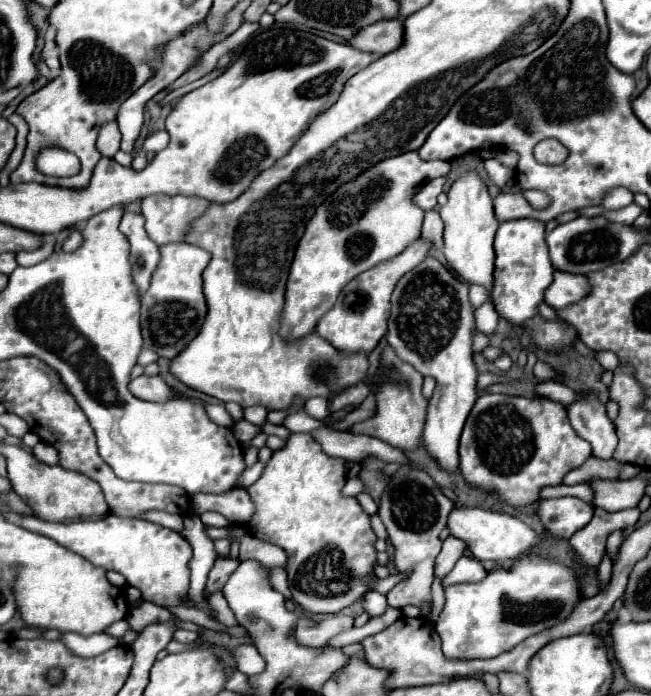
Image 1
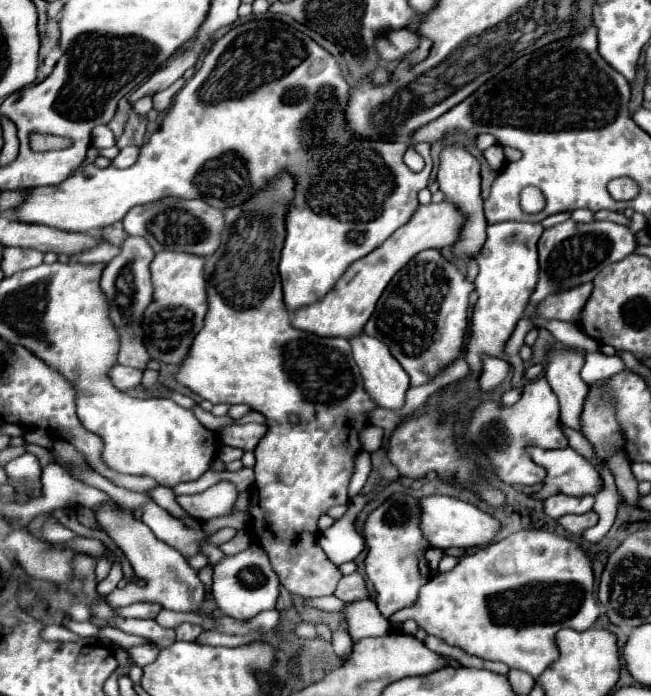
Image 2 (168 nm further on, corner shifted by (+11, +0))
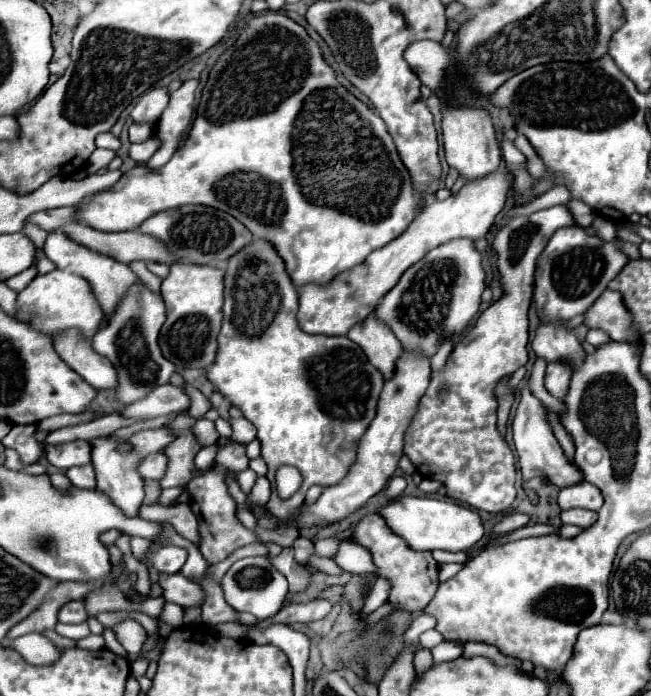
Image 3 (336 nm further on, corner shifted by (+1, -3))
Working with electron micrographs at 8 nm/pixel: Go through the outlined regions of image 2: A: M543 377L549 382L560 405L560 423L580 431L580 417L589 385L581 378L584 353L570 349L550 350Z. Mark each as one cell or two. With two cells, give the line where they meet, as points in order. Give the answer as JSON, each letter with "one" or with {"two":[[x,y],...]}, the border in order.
{"A":"one"}

